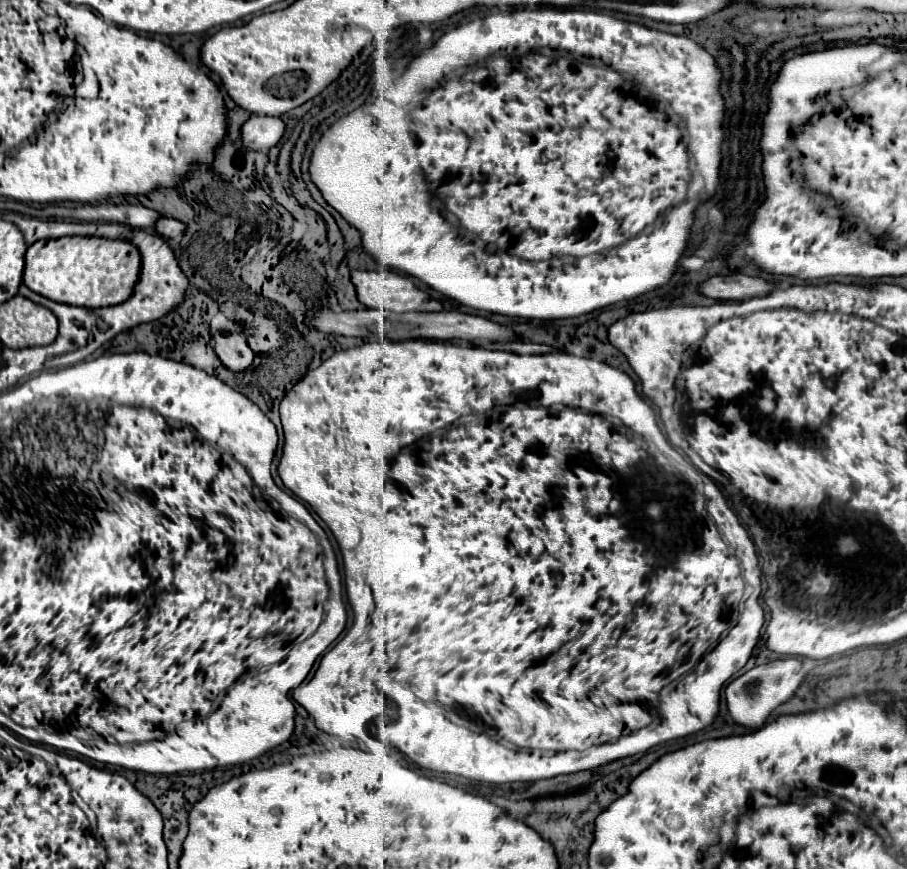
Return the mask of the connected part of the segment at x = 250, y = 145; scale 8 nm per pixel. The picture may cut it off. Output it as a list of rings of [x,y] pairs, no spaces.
[[[251,115],[241,127],[241,151],[269,151],[283,137],[285,123],[279,117]]]

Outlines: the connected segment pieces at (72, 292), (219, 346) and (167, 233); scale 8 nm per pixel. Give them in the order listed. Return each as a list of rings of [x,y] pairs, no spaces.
[[[59,237],[35,241],[25,253],[23,283],[53,301],[79,307],[107,307],[129,299],[139,277],[141,255],[131,241],[105,237]]]
[[[219,331],[213,333],[215,339],[215,353],[219,355],[221,363],[233,371],[233,373],[241,373],[247,367],[251,367],[253,363],[253,351],[247,345],[247,339],[239,333],[231,333],[227,337],[223,337]]]
[[[161,217],[155,221],[155,231],[163,237],[179,237],[183,235],[183,223],[179,223],[177,219],[169,219],[169,217]]]

